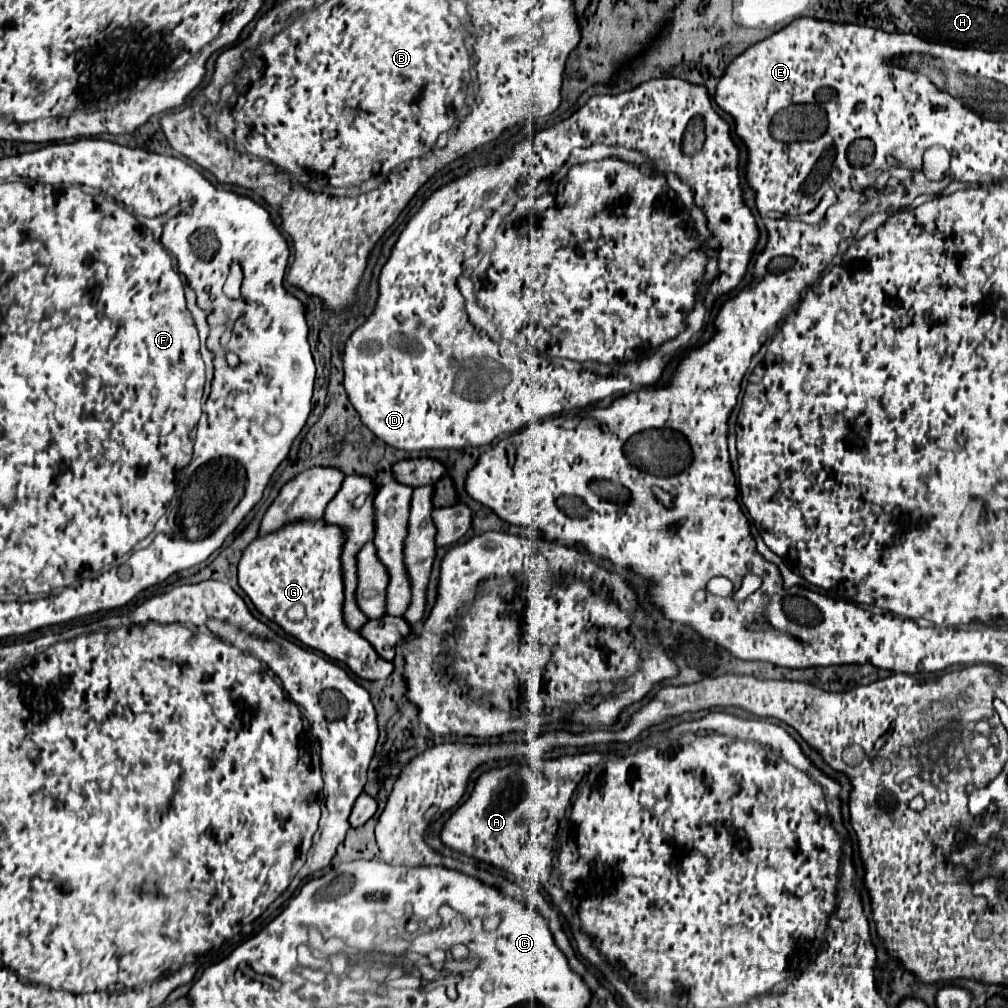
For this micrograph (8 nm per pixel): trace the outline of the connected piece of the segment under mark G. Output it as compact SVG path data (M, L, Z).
M323 519L315 523L289 523L271 535L257 537L245 549L239 561L239 585L261 615L275 621L303 645L325 653L333 661L345 663L359 679L387 679L393 671L393 663L381 659L371 643L357 631L347 629L341 619L341 547L343 531L335 525L325 525Z

